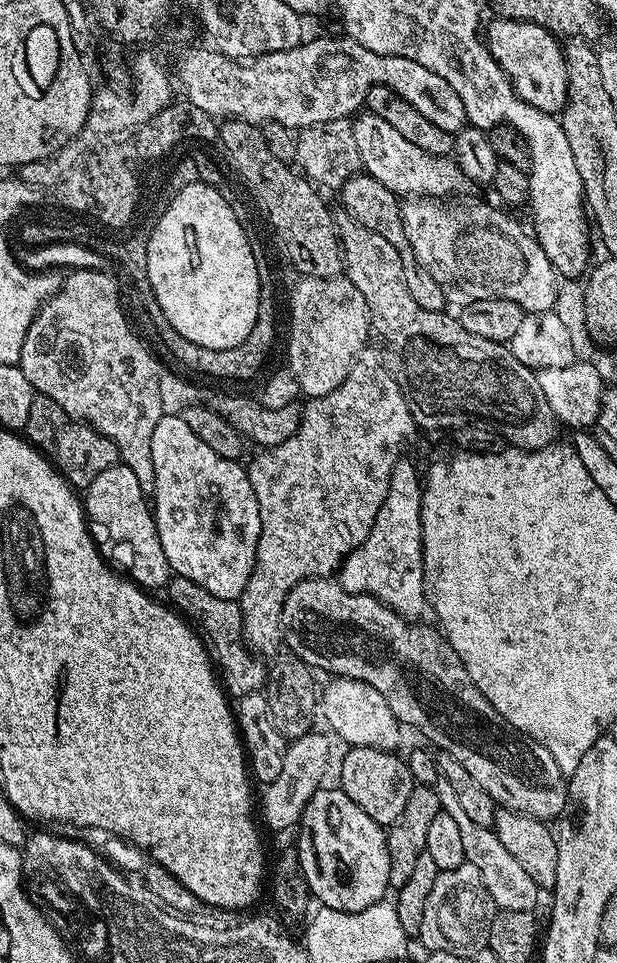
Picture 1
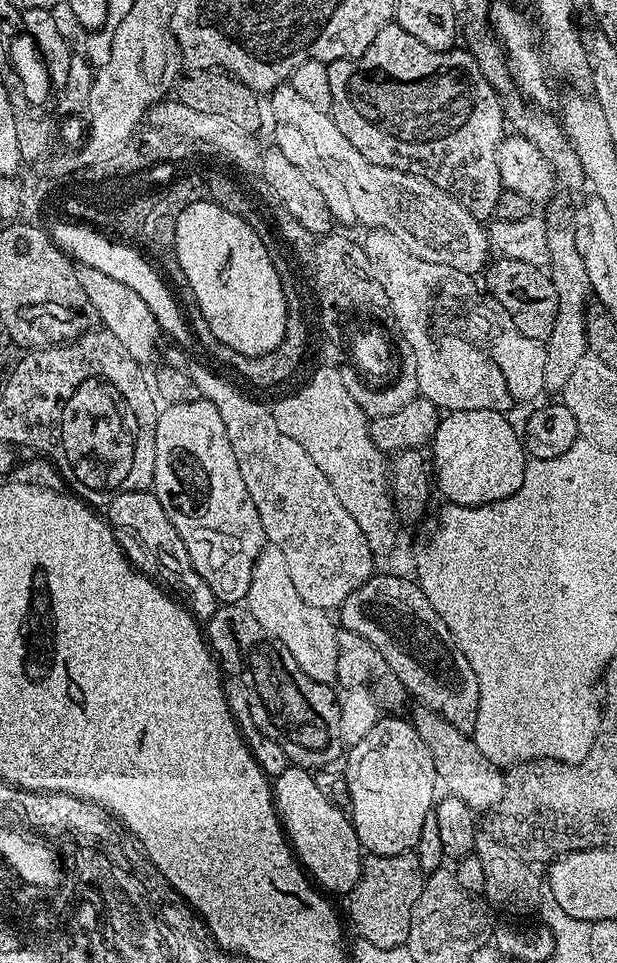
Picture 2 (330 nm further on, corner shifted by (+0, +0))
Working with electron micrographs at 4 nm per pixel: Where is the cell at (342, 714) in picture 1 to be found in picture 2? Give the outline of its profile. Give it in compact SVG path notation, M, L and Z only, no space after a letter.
M265 546L260 552L258 562L254 566L254 578L250 580L250 590L246 607L258 618L262 630L271 635L273 641L285 653L294 654L294 662L302 666L302 670L318 684L335 685L338 670L338 638L337 625L323 608L310 606L294 590L290 569L282 550Z

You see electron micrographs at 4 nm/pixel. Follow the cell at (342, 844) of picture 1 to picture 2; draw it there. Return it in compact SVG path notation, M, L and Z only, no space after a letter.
M289 766L284 773L275 777L274 799L280 823L284 826L299 863L325 893L351 893L352 888L360 881L362 867L362 849L358 834L349 813L345 809L343 812L316 785L316 780L312 777L315 775L307 767L299 767Z

